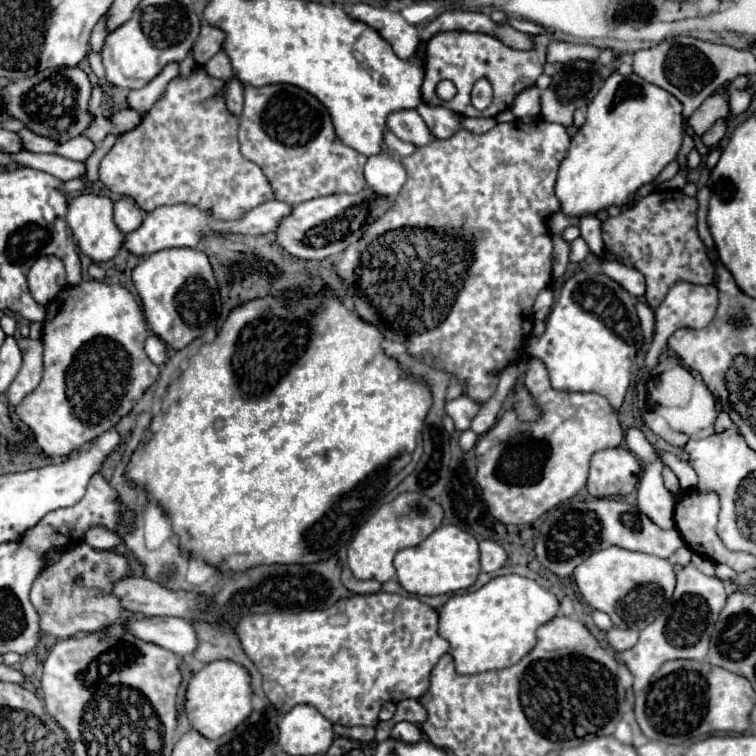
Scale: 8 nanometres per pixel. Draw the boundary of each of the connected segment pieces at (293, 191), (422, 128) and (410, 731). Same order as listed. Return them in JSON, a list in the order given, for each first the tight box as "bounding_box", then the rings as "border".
[{"bounding_box":[238,85,366,205],"border":[[[246,85],[238,141],[242,155],[254,161],[270,181],[274,199],[288,205],[298,205],[322,195],[358,193],[366,187],[366,157],[344,145],[336,137],[330,113],[324,105],[294,85]]]},{"bounding_box":[388,109,436,147],"border":[[[414,109],[400,111],[400,113],[392,113],[392,117],[388,117],[388,129],[396,137],[400,137],[402,141],[408,141],[408,143],[412,143],[416,147],[428,145],[428,143],[432,143],[436,139],[430,133],[430,129],[424,123],[424,119]]]},{"bounding_box":[392,721,422,745],"border":[[[402,721],[402,723],[396,723],[394,729],[392,729],[392,739],[398,739],[398,741],[404,741],[408,745],[414,745],[422,739],[422,731],[418,725],[414,723],[408,723],[408,721]]]}]

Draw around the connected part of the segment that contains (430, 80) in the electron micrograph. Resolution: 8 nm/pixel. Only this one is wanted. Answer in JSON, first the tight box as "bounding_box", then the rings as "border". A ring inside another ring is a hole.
{"bounding_box":[422,31,550,117],"border":[[[448,31],[448,33],[438,33],[426,43],[426,53],[424,53],[424,83],[422,83],[422,101],[428,105],[446,105],[454,113],[460,113],[464,117],[496,117],[504,109],[508,109],[518,93],[524,89],[536,85],[536,79],[544,73],[544,41],[550,41],[546,35],[536,35],[536,49],[524,53],[516,49],[508,49],[506,45],[500,45],[494,37],[480,35],[480,33],[466,33],[466,31]],[[488,77],[488,81],[494,85],[494,101],[488,109],[478,111],[470,103],[470,89],[472,85],[480,79]],[[448,79],[456,85],[458,93],[452,101],[444,103],[436,95],[436,85],[438,81]]]}

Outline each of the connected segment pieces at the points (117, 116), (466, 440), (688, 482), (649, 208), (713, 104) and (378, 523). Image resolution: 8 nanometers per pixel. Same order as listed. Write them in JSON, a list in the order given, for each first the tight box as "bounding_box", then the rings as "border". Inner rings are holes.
[{"bounding_box":[84,109,140,145],"border":[[[122,109],[116,111],[112,117],[96,117],[96,125],[92,125],[92,129],[88,129],[88,133],[84,133],[86,137],[90,137],[96,145],[100,145],[100,141],[108,135],[108,133],[126,133],[132,131],[138,123],[140,123],[140,115],[134,109]]]},{"bounding_box":[458,429,478,451],"border":[[[466,429],[466,431],[462,431],[462,433],[460,433],[460,439],[458,439],[458,443],[460,443],[462,451],[470,451],[470,449],[474,447],[476,439],[478,439],[478,435],[476,435],[472,429]]]},{"bounding_box":[660,451,698,491],"border":[[[662,451],[662,453],[660,453],[660,459],[678,475],[680,485],[682,485],[684,491],[686,491],[686,489],[694,489],[694,487],[698,485],[698,475],[696,475],[696,471],[688,465],[688,461],[678,459],[678,457],[676,457],[674,453],[670,453],[670,451]]]},{"bounding_box":[602,191,714,309],"border":[[[654,191],[642,197],[636,207],[622,211],[602,223],[606,253],[616,261],[638,269],[646,277],[646,303],[656,309],[670,285],[688,281],[694,285],[714,283],[714,267],[696,231],[698,201],[682,191]]]},{"bounding_box":[688,93,728,137],"border":[[[728,93],[708,97],[708,99],[696,109],[696,113],[690,115],[688,125],[692,127],[694,135],[702,137],[718,119],[722,119],[722,117],[728,115],[728,101],[726,101],[726,99],[728,99]]]},{"bounding_box":[348,493,444,583],"border":[[[402,493],[396,499],[402,499],[404,503],[386,503],[382,505],[354,535],[350,547],[348,547],[348,567],[358,579],[376,579],[380,583],[390,581],[396,575],[396,569],[392,565],[394,555],[400,549],[414,547],[420,541],[424,541],[436,527],[440,527],[444,511],[442,507],[422,493]]]}]

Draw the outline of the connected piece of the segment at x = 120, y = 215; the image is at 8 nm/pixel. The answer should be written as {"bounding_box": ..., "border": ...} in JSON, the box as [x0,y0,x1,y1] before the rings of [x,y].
{"bounding_box":[114,199,142,233],"border":[[[120,199],[114,205],[114,223],[122,233],[132,233],[134,229],[138,229],[142,225],[142,217],[142,209],[130,199]]]}

